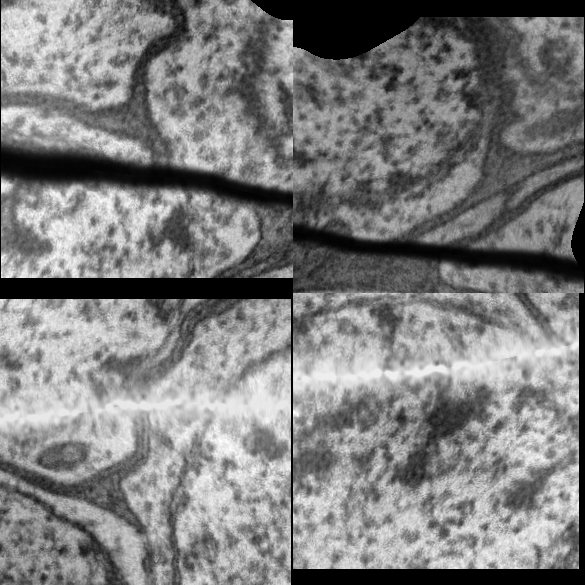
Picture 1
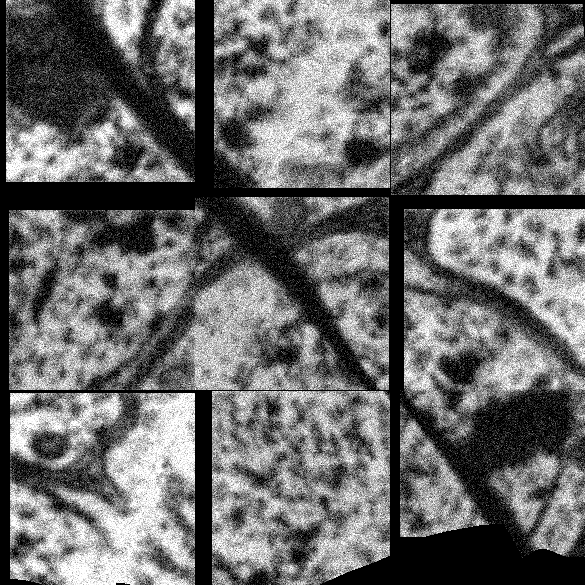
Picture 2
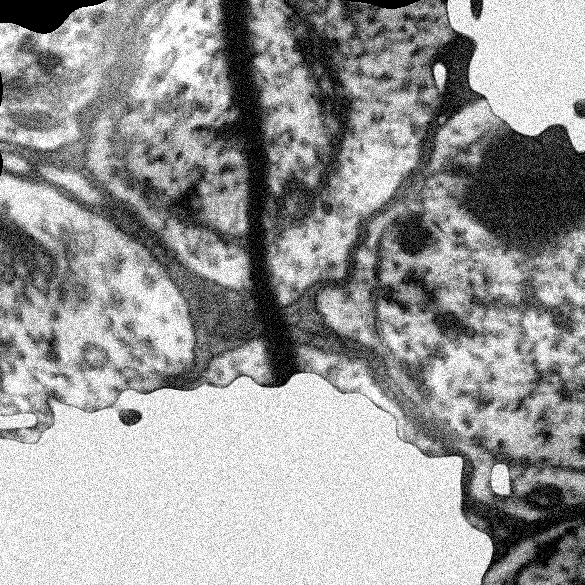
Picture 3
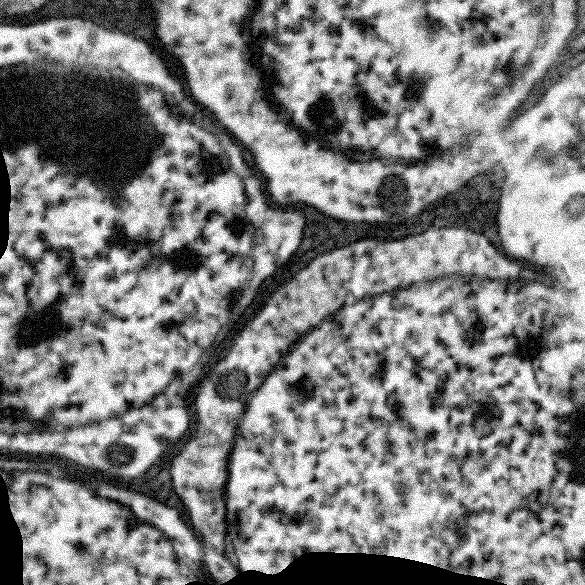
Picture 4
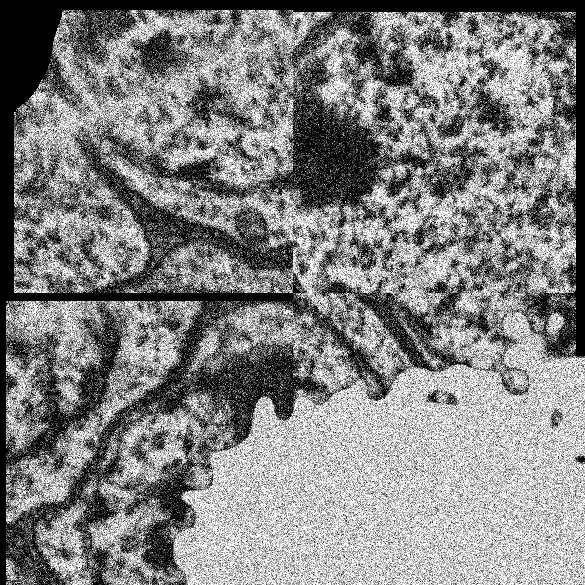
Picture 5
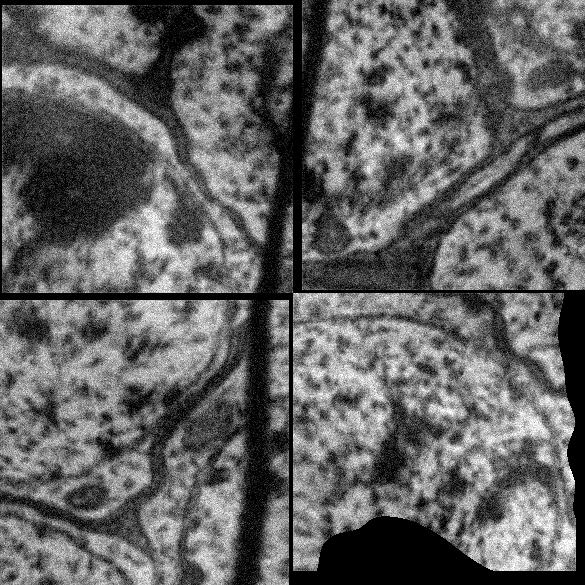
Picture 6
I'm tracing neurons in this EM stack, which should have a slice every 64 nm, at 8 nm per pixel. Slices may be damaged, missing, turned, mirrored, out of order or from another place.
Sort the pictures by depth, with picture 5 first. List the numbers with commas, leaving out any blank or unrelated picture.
5, 2, 4, 3, 6, 1

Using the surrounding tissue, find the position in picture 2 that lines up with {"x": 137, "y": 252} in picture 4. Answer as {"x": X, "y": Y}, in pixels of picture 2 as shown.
{"x": 86, "y": 227}

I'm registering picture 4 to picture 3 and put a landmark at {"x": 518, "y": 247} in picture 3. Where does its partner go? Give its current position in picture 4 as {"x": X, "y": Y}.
{"x": 118, "y": 189}

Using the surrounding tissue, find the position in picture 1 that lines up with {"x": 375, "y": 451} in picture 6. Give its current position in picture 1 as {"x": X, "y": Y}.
{"x": 406, "y": 450}

